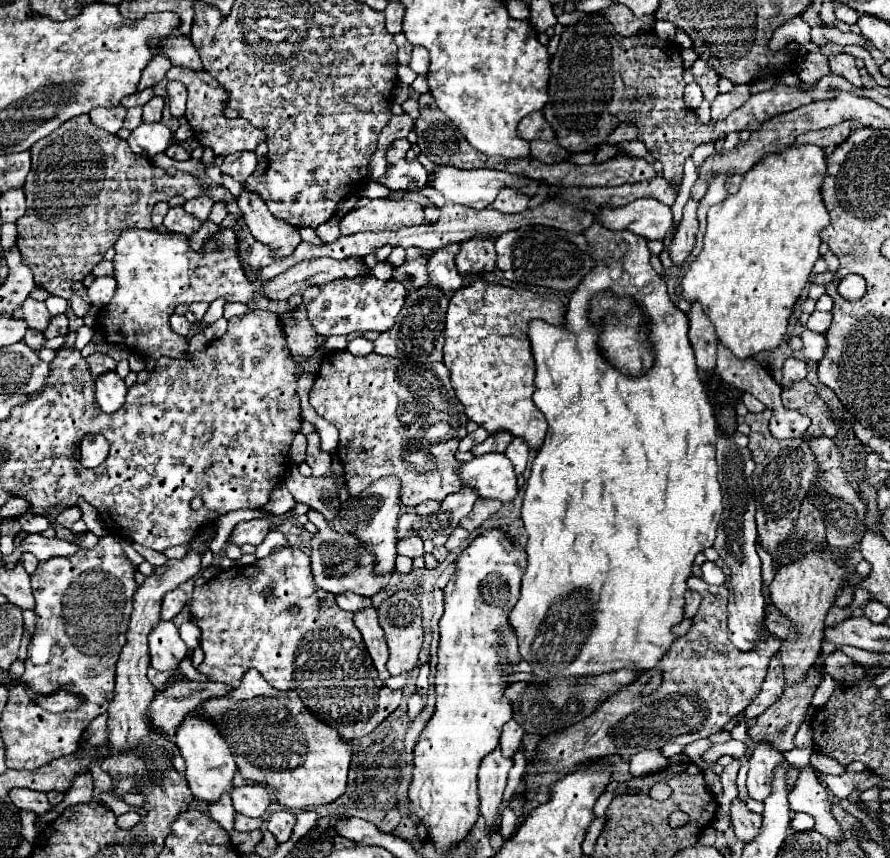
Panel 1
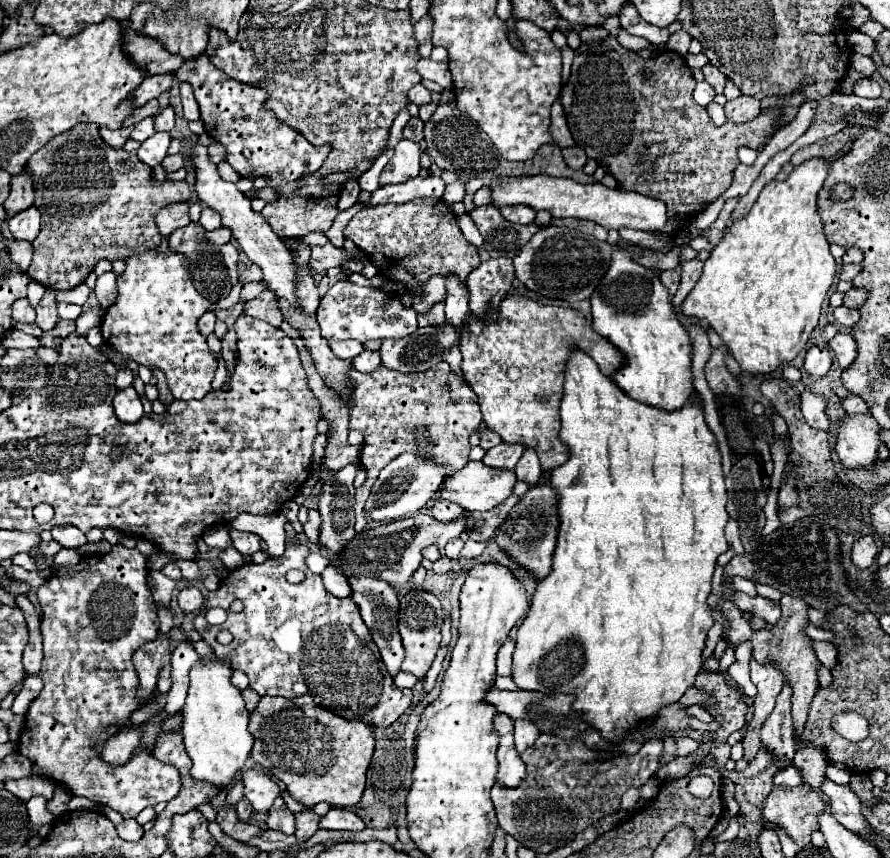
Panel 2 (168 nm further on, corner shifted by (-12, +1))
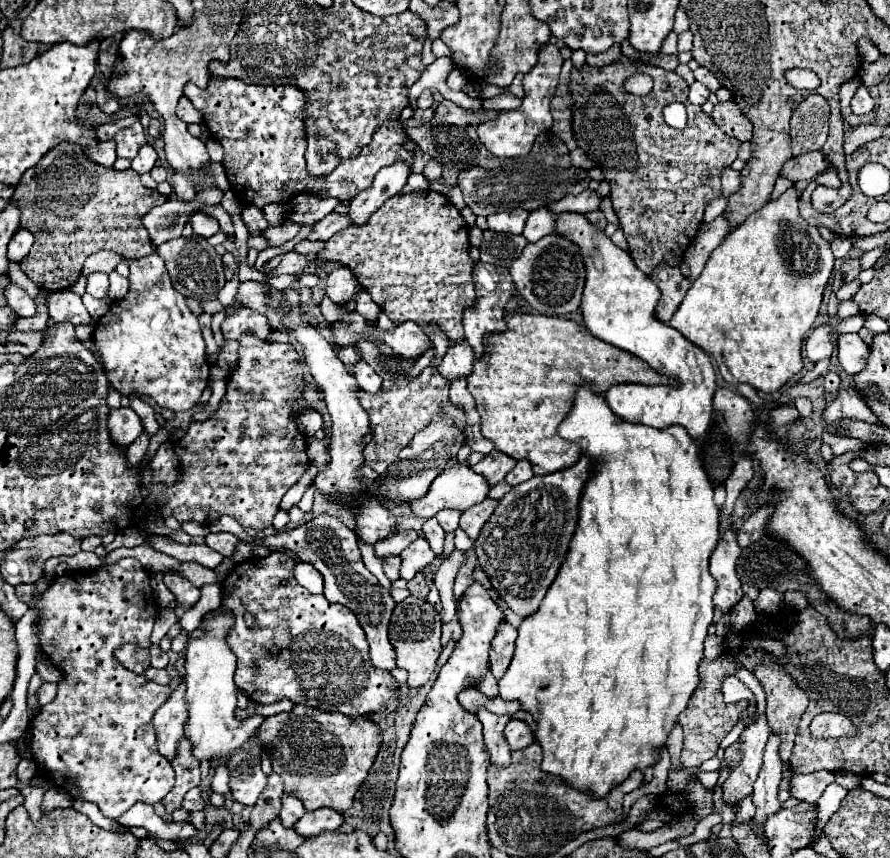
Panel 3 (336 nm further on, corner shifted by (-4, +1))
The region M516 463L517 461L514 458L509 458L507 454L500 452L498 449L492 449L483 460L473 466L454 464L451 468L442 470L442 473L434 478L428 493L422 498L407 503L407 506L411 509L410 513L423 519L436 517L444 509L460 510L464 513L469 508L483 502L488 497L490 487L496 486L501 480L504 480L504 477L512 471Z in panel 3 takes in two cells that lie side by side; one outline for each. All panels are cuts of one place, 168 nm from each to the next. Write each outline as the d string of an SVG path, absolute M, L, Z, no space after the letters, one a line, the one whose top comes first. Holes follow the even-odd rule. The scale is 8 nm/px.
M492 449L483 460L470 466L470 469L481 474L486 479L488 487L492 487L504 480L504 477L516 466L516 463L517 461L514 458L509 458L507 454L500 452L498 449Z
M454 464L442 470L430 484L422 498L407 503L413 516L428 519L436 517L441 510L454 509L465 512L488 497L486 479L467 464Z

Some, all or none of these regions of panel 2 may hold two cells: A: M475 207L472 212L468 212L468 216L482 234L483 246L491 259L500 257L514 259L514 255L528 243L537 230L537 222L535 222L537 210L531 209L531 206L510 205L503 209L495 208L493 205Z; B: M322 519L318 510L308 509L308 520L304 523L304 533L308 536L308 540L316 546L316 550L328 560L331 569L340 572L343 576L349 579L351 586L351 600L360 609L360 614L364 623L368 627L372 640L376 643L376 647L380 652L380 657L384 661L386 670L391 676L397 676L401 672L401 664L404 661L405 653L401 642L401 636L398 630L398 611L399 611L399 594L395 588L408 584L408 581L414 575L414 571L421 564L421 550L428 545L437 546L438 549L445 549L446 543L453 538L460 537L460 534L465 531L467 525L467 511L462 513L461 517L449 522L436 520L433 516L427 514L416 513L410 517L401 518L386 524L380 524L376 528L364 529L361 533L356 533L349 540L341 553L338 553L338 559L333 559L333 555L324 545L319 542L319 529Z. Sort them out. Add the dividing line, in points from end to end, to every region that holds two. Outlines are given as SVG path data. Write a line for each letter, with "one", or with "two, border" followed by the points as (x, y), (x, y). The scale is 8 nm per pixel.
A: two, border (501, 209), (500, 213), (511, 222), (528, 224), (534, 221)
B: two, border (349, 579), (352, 575), (361, 574), (363, 576), (380, 578), (394, 588)

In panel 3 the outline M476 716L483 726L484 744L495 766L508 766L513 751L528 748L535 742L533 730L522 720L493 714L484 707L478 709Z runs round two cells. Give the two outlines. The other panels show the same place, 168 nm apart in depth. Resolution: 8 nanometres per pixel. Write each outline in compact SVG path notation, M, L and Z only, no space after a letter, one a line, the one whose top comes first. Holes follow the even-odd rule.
M484 707L478 709L476 716L483 726L483 740L491 763L498 767L508 766L511 763L512 752L504 730L511 717L493 714L492 711L486 710Z
M510 719L505 726L504 734L511 752L528 748L535 742L533 730L526 722L519 719Z

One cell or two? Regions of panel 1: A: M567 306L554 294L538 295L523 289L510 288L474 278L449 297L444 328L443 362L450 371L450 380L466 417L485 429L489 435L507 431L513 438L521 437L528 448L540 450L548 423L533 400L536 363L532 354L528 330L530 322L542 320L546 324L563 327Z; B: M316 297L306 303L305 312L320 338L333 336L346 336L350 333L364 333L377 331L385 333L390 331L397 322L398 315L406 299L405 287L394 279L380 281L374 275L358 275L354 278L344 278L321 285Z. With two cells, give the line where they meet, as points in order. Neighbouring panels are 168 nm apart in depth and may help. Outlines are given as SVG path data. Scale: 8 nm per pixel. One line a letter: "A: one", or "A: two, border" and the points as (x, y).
A: one
B: one

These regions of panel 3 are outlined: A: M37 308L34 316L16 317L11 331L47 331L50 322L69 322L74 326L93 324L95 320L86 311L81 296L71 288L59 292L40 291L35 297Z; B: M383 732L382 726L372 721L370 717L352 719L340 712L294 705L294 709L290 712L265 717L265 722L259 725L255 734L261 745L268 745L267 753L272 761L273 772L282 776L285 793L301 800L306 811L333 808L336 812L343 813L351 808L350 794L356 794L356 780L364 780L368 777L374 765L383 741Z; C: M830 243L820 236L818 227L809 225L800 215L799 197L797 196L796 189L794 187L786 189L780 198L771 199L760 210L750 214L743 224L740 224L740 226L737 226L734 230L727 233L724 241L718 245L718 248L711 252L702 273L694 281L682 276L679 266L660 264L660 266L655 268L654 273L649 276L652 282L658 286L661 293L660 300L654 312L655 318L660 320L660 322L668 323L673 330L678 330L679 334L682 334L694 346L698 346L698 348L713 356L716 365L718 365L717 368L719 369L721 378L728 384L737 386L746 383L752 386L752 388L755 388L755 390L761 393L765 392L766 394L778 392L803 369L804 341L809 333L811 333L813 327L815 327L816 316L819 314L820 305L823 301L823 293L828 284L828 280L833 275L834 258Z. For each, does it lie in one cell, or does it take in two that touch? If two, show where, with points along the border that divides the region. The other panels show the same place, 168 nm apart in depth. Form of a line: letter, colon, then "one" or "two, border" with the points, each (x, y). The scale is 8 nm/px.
A: two, border (47, 292), (45, 305), (50, 321)
B: one
C: two, border (693, 281), (671, 315), (671, 318), (666, 322)

